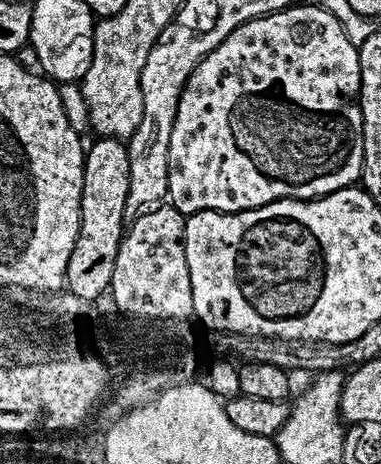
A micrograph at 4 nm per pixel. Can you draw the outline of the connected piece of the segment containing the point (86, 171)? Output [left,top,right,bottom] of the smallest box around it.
[65,137,129,301]

